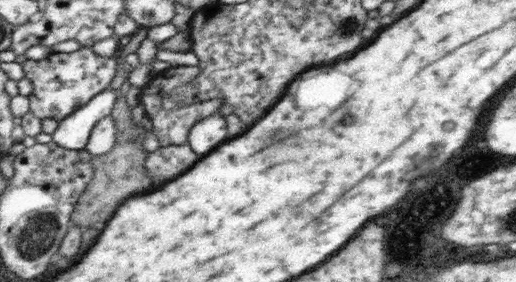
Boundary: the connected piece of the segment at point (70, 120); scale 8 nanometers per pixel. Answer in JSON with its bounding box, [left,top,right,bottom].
[52,90,118,150]

